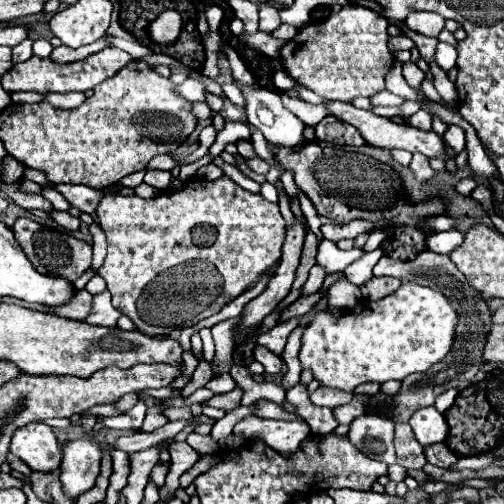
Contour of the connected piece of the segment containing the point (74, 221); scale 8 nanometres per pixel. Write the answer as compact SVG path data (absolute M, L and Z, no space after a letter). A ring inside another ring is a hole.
M52 211L50 215L52 215L52 219L54 219L58 225L62 225L62 227L68 229L68 231L78 231L78 227L80 227L80 219L78 219L78 217L72 217L72 215L66 213L66 211Z

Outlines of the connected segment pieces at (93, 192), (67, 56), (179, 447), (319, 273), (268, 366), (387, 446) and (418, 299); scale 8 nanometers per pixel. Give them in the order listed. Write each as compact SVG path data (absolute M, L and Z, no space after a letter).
M50 185L50 187L56 189L58 193L62 193L72 207L76 207L82 213L88 213L96 219L96 207L98 207L100 199L104 197L104 189L92 189L88 185Z
M98 39L98 41L94 41L94 43L90 43L90 45L84 45L84 47L78 47L78 49L68 47L68 45L60 45L60 47L56 47L56 49L52 51L50 59L56 61L56 63L72 63L72 61L84 59L84 57L88 57L88 55L104 49L104 47L106 47L106 41L104 41L104 39Z
M184 441L184 443L170 443L170 471L166 477L166 485L160 489L160 497L166 497L178 489L178 477L190 469L198 461L198 453Z
M314 265L312 269L310 269L310 277L308 277L308 281L304 283L304 287L302 287L302 295L312 295L312 293L318 293L320 291L320 287L322 287L322 283L324 283L324 269L322 267L318 267L318 265Z
M256 345L254 347L254 359L264 365L266 373L278 373L282 369L282 359L276 357L270 349L266 349L262 345Z
M364 413L350 423L348 435L350 443L358 447L364 455L376 461L384 461L388 465L396 463L394 453L394 423L386 415L370 415Z
M412 281L402 283L392 295L386 295L382 299L376 301L364 299L358 305L344 309L340 313L334 313L334 309L336 307L314 309L310 323L302 331L302 347L298 353L302 369L312 371L320 387L354 393L354 389L364 383L384 383L390 379L402 381L410 373L418 373L418 371L422 373L430 369L434 363L442 361L450 353L456 341L458 317L448 297L442 291Z

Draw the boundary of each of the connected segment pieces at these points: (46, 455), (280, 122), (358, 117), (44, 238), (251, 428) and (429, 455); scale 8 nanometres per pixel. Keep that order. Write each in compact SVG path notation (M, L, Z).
M28 423L12 435L10 451L22 459L32 471L54 471L60 467L62 451L46 423Z
M238 81L234 83L240 87L246 99L244 109L248 121L262 131L268 143L284 147L294 147L302 143L302 131L306 125L294 113L284 109L280 93L258 89L254 85L242 85Z
M328 101L326 103L326 109L330 111L330 115L338 117L340 121L346 121L350 125L354 125L360 135L366 139L368 145L372 147L382 147L382 149L406 149L410 153L416 153L420 151L422 155L426 157L442 157L444 161L448 159L446 155L446 149L444 149L444 143L440 139L438 133L434 131L422 131L422 129L416 129L416 127L410 127L410 125L398 125L386 117L380 117L380 115L374 115L372 111L364 111L364 109L356 109L352 103L342 103L342 101Z
M26 217L16 219L12 231L14 231L18 245L24 249L26 257L30 259L30 263L36 267L36 271L40 271L44 275L54 275L54 277L64 277L64 279L76 281L92 263L92 247L80 239L70 237L64 231L40 227L40 223L26 219Z
M248 415L236 423L234 433L242 437L260 437L282 457L292 457L298 451L302 439L310 435L310 427L298 421L288 423L288 421L258 419L256 415Z
M434 443L434 445L428 445L424 447L424 455L426 455L426 461L436 465L436 467L450 467L458 457L448 451L448 447L444 443Z

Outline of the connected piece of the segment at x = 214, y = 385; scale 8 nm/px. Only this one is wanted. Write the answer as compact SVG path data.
M229 373L216 375L206 385L206 388L212 390L215 394L230 392L236 387L236 384Z

